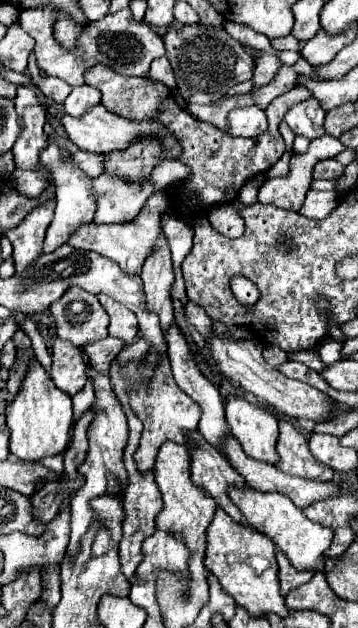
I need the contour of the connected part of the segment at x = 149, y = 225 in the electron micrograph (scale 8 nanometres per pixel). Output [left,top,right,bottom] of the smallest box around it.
[69,192,169,274]

